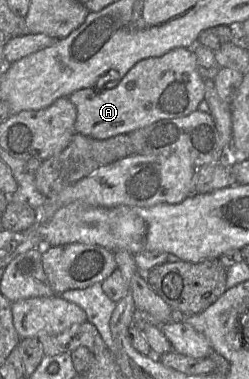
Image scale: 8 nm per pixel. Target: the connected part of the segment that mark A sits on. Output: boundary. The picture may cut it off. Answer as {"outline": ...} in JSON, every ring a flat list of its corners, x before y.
{"outline":[[180,47,160,57,150,57,137,62,112,89,86,88,74,92,68,98,75,105,76,134,104,140,151,125,164,119,180,118,196,111,205,96,205,79,197,69,197,58,192,48]]}

